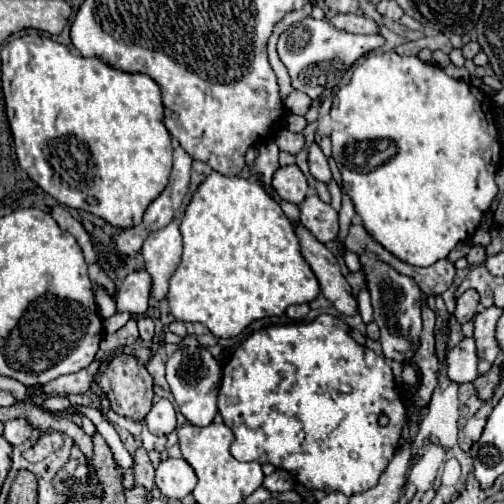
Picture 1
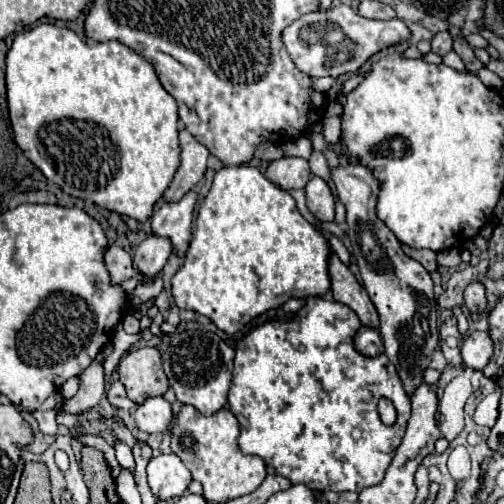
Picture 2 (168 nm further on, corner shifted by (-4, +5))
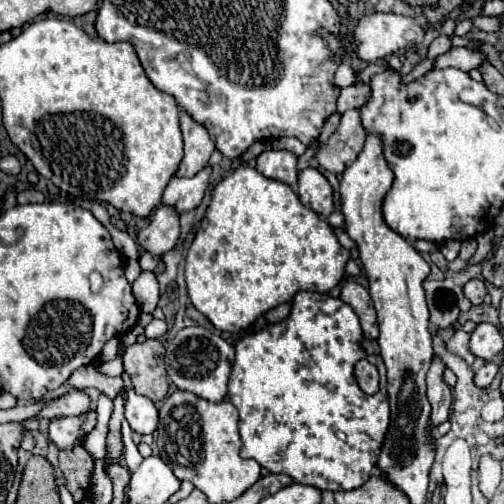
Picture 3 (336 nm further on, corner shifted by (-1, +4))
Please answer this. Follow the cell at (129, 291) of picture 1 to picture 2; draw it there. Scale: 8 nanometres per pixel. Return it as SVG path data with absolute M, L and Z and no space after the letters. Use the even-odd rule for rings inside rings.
M150 235L138 245L138 249L134 253L134 261L132 261L134 269L144 279L152 279L162 271L170 253L172 253L172 243L168 239Z

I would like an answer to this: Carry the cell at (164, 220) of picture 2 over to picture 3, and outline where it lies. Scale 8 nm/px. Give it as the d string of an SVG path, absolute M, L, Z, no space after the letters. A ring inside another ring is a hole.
M205 166L201 172L197 172L191 178L173 176L163 194L163 204L175 206L175 210L179 210L179 214L197 208L209 186L209 176L211 176L211 166Z

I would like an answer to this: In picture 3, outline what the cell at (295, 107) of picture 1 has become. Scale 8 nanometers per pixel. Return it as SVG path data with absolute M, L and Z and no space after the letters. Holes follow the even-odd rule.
M347 60L339 64L339 68L337 68L337 72L335 72L335 84L337 84L337 86L341 86L341 88L351 86L351 84L357 82L357 78L359 78L359 74L347 64Z

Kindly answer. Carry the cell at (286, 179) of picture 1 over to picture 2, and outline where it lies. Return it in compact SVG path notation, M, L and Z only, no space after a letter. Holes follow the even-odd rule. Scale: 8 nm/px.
M282 157L268 165L266 177L282 189L304 189L310 181L308 161L302 157Z

